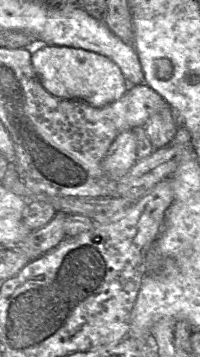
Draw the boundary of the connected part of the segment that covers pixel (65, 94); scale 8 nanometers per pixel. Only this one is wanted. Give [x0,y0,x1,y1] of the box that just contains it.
[31,44,130,107]

